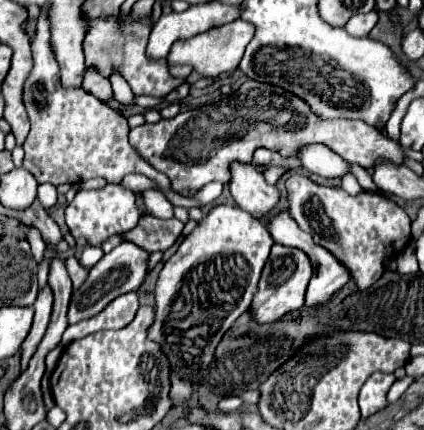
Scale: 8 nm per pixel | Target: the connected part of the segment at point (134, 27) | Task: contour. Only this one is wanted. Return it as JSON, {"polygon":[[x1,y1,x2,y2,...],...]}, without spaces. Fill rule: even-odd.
{"polygon":[[119,16,113,18,97,18,91,22,91,28,83,40,83,50,85,50,85,62,89,66,97,66,101,74,109,76,111,68,119,68,119,72,125,76,129,82,133,94,147,94,147,96,165,96,173,88,177,88,183,80,171,78,165,58,163,60,147,60,145,56,145,46,147,46,147,36,151,32,151,22,149,18,143,22,135,22,131,16,125,20,125,24,119,24]]}

